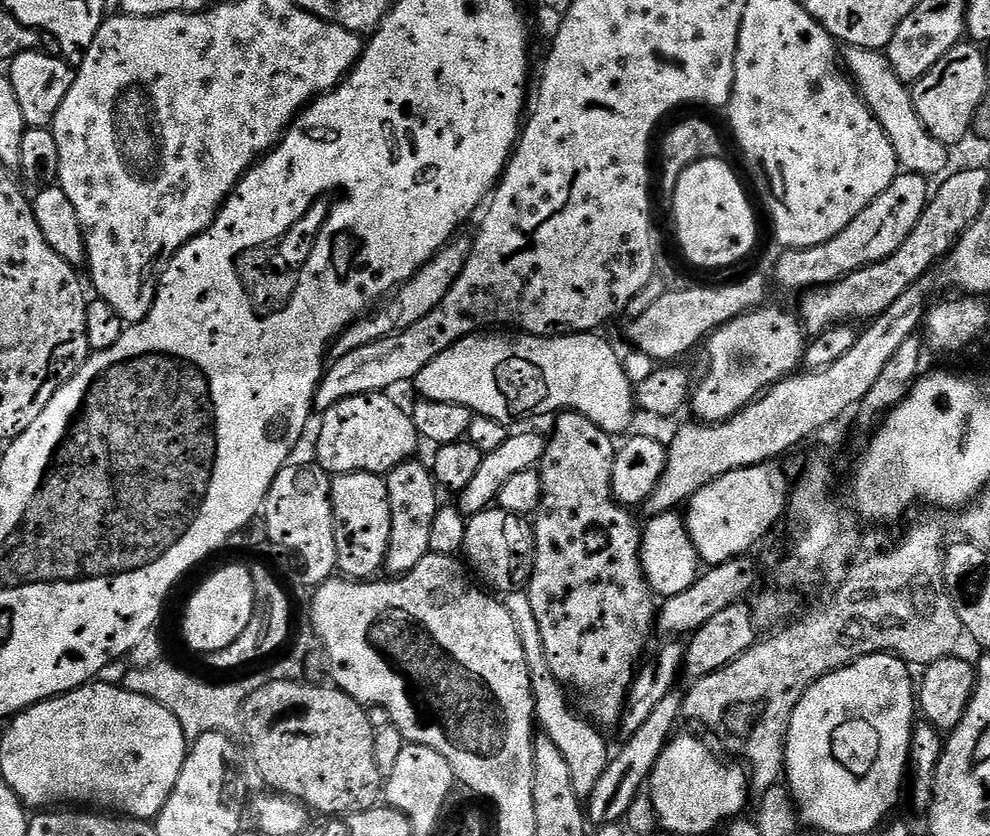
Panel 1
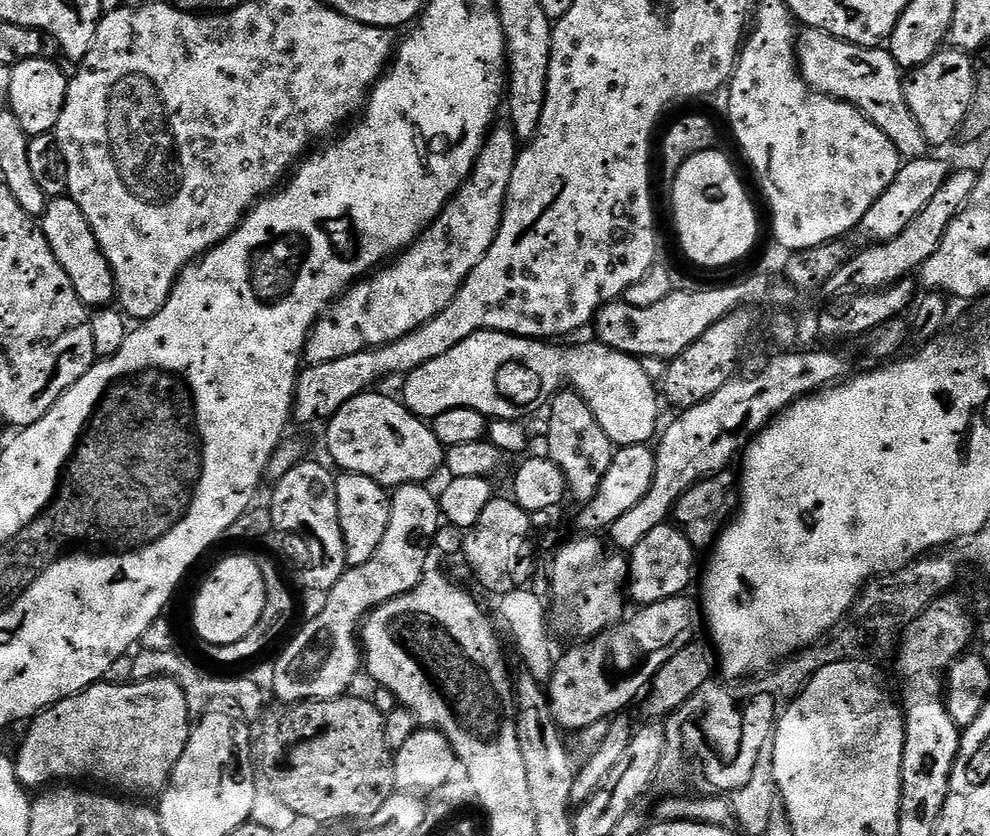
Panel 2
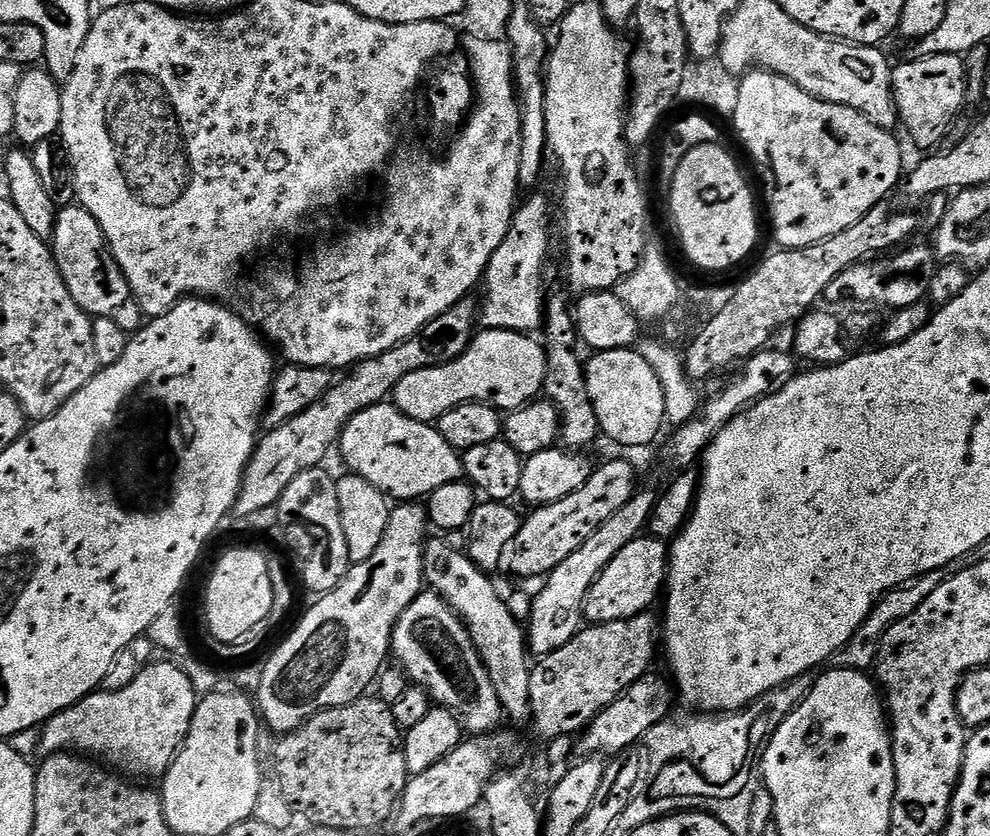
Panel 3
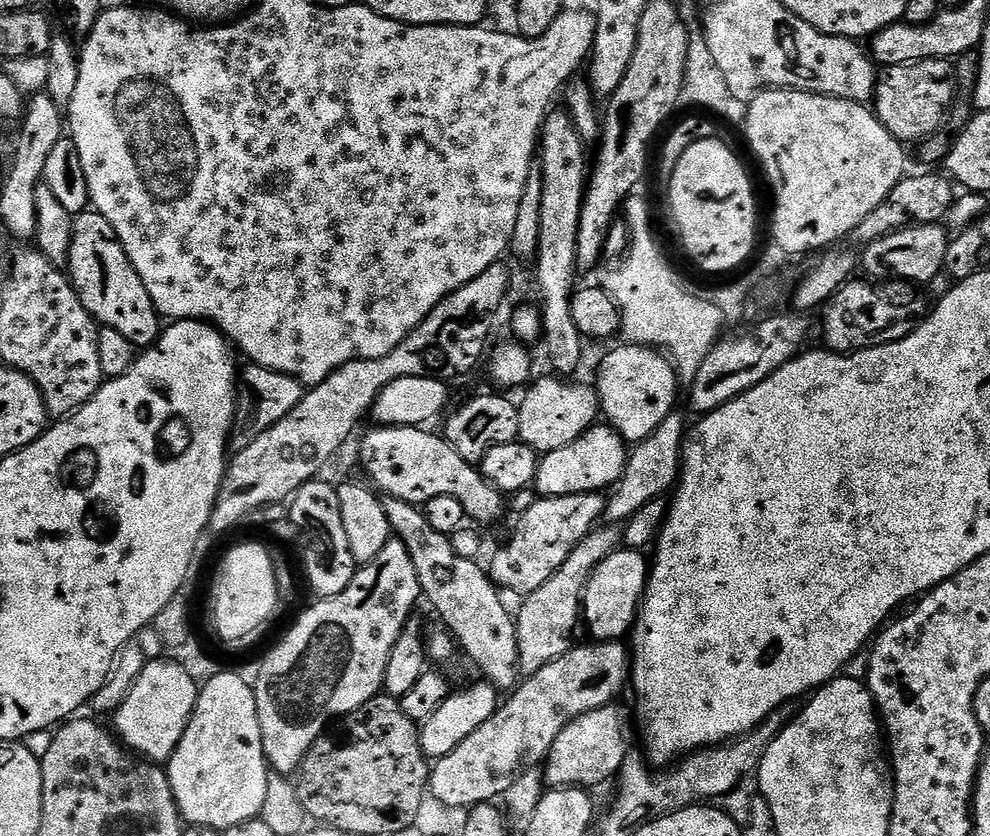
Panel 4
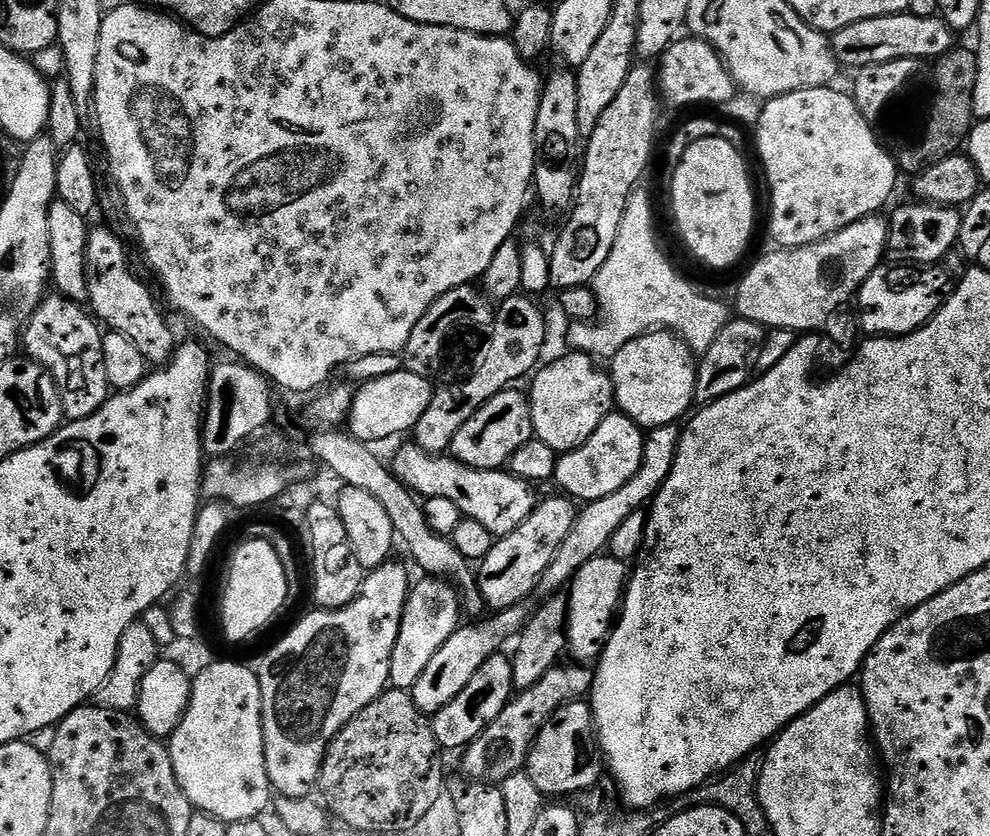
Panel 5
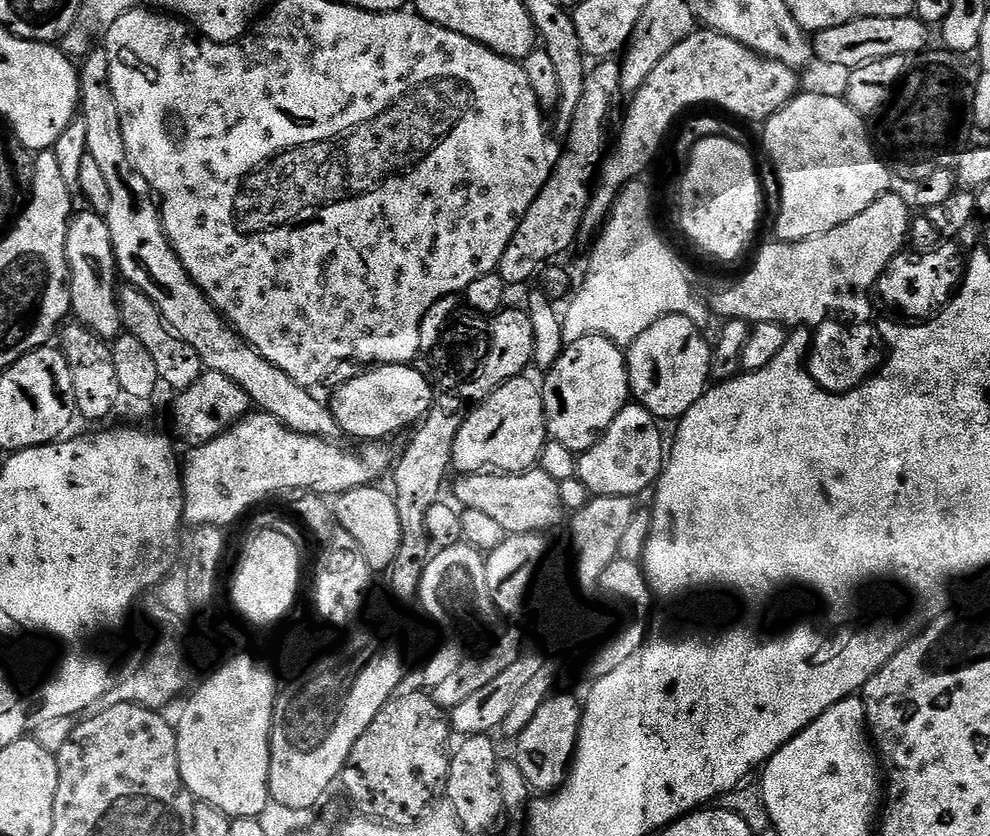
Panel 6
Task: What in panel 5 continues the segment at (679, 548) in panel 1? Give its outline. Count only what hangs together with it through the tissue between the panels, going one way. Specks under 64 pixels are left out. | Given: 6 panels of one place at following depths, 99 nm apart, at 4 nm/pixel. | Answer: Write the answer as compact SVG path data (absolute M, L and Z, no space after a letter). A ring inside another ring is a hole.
M611 554L595 556L568 585L566 597L568 600L567 618L567 655L576 662L599 661L604 645L618 620L622 608L624 593L630 579L630 568L625 561Z

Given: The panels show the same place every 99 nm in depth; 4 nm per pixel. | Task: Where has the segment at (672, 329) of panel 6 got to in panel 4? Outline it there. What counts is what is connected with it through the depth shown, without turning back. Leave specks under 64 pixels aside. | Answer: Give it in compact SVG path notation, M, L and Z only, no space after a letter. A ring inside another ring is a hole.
M624 344L619 347L613 352L605 354L604 361L600 364L600 373L597 374L596 381L594 381L594 387L600 398L603 419L615 428L625 441L643 442L647 440L651 432L658 430L658 426L662 426L662 422L667 420L668 415L677 407L678 373L673 361L657 349L645 348L643 344Z

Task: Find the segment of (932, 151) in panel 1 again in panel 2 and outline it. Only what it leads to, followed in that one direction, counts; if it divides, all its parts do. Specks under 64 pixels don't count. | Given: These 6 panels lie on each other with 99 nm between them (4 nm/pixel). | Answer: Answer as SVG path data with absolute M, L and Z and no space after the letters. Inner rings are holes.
M804 28L798 36L800 74L813 92L823 92L835 100L844 100L860 109L860 113L894 142L905 161L927 157L930 146L918 126L910 106L906 106L905 77L887 47L863 48L834 38L813 28Z

